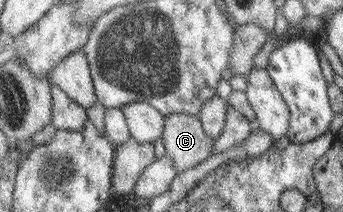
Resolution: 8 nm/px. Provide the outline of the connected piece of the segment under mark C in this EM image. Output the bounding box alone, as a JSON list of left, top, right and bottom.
[163,113,215,172]

